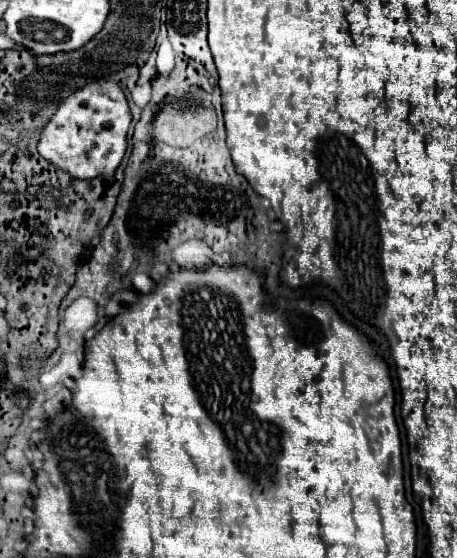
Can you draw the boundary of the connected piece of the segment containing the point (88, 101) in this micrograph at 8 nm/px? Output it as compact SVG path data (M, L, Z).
M110 80L90 82L84 88L60 100L56 112L50 116L40 134L38 152L42 158L46 158L72 178L78 180L94 180L98 176L108 178L114 176L116 168L120 166L126 154L128 148L126 136L130 122L132 114L120 84Z

